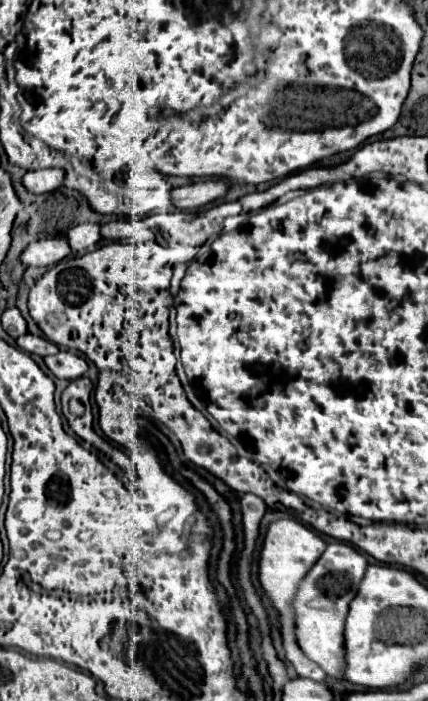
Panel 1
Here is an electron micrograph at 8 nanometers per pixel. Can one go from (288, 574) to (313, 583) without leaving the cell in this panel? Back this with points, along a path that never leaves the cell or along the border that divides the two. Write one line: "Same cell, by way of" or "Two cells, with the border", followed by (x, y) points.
Two cells, with the border (327, 546), (326, 551), (320, 556), (315, 566), (312, 566), (306, 577), (300, 580), (293, 597), (294, 634)

